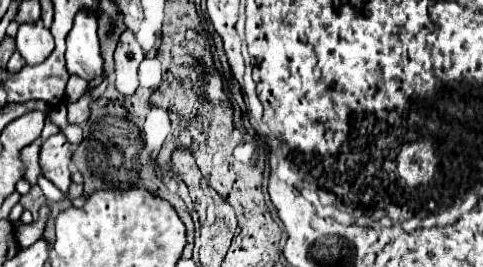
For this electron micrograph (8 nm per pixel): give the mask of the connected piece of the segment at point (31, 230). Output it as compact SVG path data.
M42 210L40 220L32 222L32 224L20 224L20 226L16 228L16 240L18 240L20 248L28 248L28 246L34 244L38 238L42 238L44 220L46 220L46 210Z

